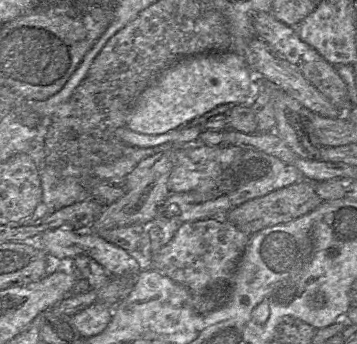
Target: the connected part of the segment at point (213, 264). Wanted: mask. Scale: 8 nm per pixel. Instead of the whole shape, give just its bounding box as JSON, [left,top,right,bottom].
[150,219,250,314]

